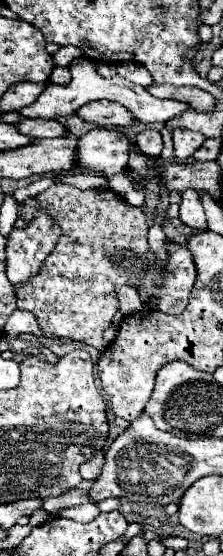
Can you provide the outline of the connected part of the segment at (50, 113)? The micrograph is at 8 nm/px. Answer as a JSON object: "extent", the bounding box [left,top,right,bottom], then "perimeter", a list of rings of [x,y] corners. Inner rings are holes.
{"extent":[20,58,190,124],"perimeter":[[[76,58],[72,60],[72,82],[68,86],[58,86],[58,84],[48,84],[48,90],[44,90],[44,94],[40,94],[40,98],[28,106],[22,108],[20,114],[26,118],[56,118],[56,116],[70,116],[76,112],[76,108],[94,102],[94,100],[114,100],[120,102],[126,110],[130,110],[132,114],[136,114],[134,118],[142,124],[166,124],[168,120],[180,116],[182,112],[190,110],[190,104],[178,102],[178,100],[158,100],[150,94],[146,94],[146,90],[138,84],[132,84],[128,80],[124,80],[122,76],[112,76],[112,78],[102,78],[96,74],[96,66],[92,60],[88,58]]]}

